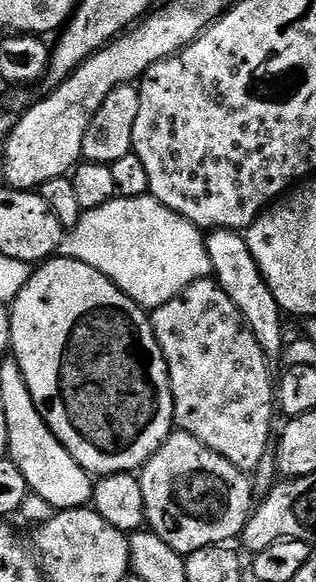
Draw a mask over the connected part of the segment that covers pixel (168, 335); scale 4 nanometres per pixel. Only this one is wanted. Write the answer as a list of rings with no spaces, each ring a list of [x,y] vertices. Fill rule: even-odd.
[[[206,279],[191,283],[191,287],[175,295],[175,299],[152,310],[151,320],[163,359],[167,359],[174,426],[180,432],[195,435],[199,443],[223,455],[227,463],[235,463],[235,467],[244,473],[252,474],[259,467],[263,455],[270,450],[275,433],[275,373],[269,370],[271,358],[265,354],[263,347],[259,347],[259,339],[255,339],[247,319],[243,319],[243,311],[231,303],[227,291],[223,291],[216,280]]]

